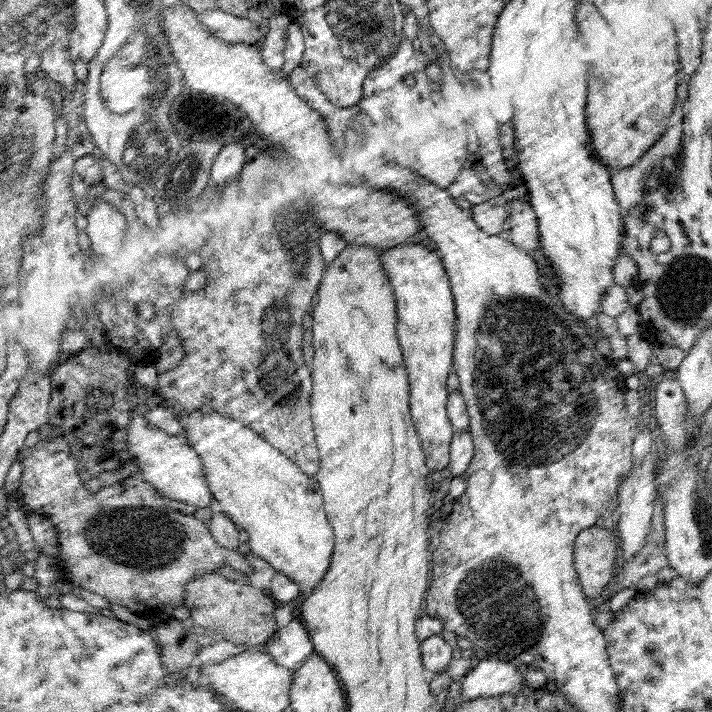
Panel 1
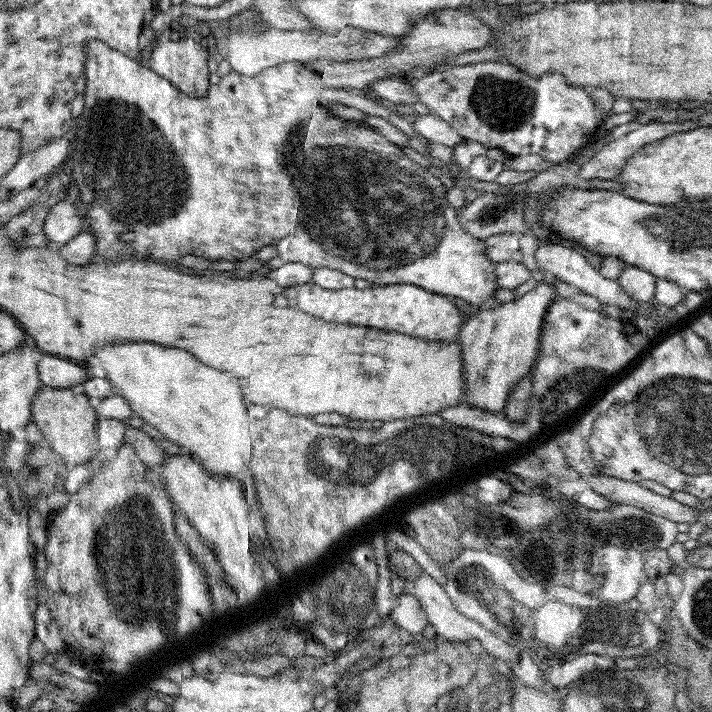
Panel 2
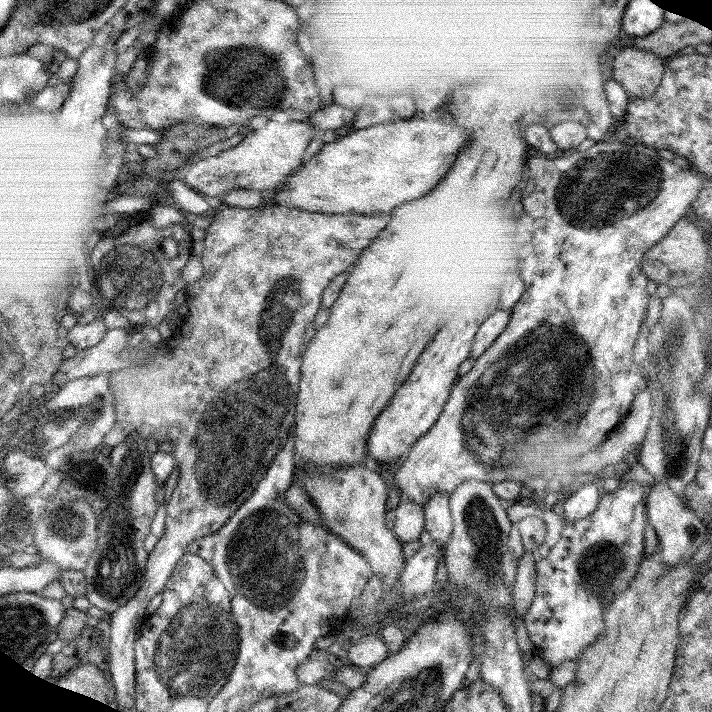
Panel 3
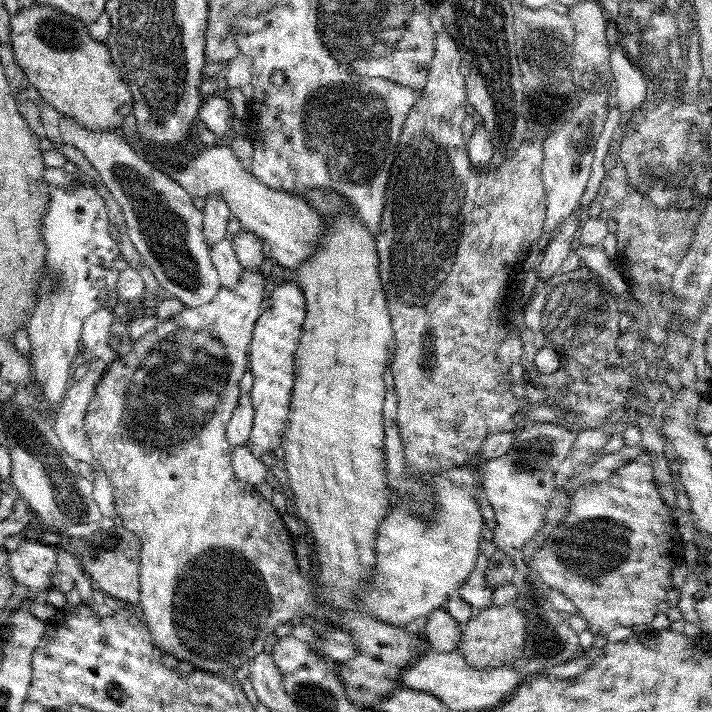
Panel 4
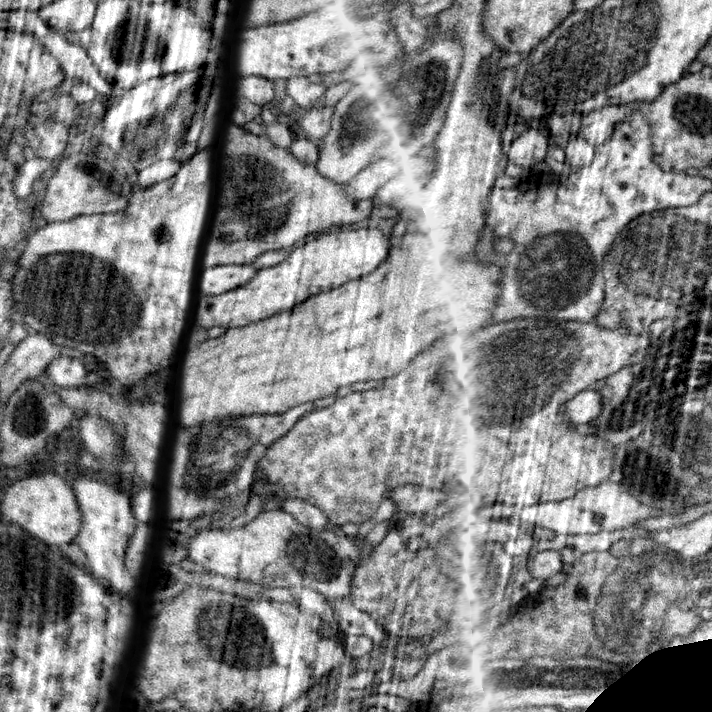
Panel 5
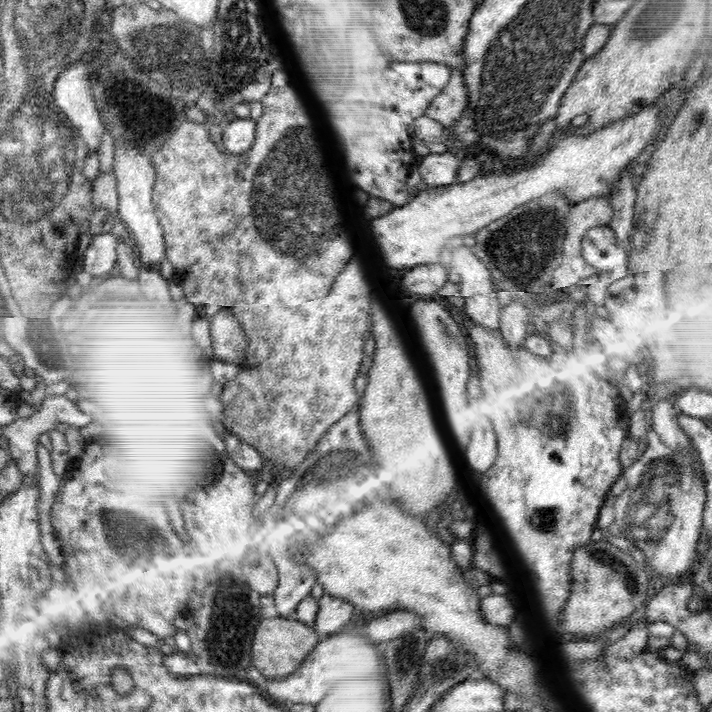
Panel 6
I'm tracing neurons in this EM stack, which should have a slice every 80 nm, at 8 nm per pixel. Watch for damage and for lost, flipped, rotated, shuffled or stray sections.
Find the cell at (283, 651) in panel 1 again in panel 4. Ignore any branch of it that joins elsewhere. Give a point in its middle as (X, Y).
(442, 633)

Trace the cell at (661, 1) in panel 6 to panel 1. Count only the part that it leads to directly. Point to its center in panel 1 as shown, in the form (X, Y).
(633, 79)

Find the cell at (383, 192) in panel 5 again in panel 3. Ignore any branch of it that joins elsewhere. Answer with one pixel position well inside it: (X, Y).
(411, 520)

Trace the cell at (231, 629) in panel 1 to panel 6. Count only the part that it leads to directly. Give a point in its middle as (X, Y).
(281, 647)

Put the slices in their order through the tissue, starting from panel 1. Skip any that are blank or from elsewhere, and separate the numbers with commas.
1, 2, 3, 4, 5, 6

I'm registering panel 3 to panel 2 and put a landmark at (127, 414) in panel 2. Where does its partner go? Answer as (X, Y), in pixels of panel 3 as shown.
(362, 121)

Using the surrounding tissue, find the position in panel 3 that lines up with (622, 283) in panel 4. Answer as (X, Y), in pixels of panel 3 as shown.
(77, 276)

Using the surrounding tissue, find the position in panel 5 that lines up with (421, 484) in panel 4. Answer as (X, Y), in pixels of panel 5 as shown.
(240, 461)

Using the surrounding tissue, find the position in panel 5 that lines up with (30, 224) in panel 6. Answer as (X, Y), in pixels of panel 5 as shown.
(596, 617)

